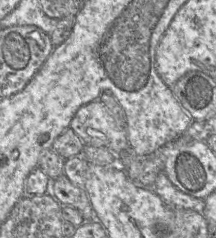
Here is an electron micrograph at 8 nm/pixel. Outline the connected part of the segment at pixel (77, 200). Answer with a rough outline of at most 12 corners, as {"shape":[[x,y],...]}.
{"shape":[[65,174],[52,181],[50,193],[62,206],[96,219],[87,192]]}

